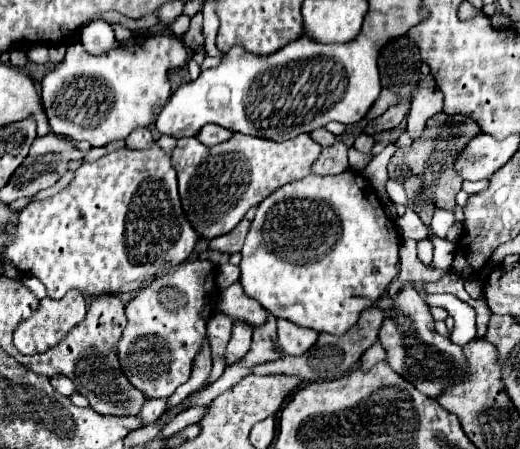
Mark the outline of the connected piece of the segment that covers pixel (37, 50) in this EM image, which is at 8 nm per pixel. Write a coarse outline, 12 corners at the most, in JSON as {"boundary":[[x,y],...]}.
{"boundary":[[43,43],[30,46],[26,54],[35,64],[47,62],[47,46]]}

